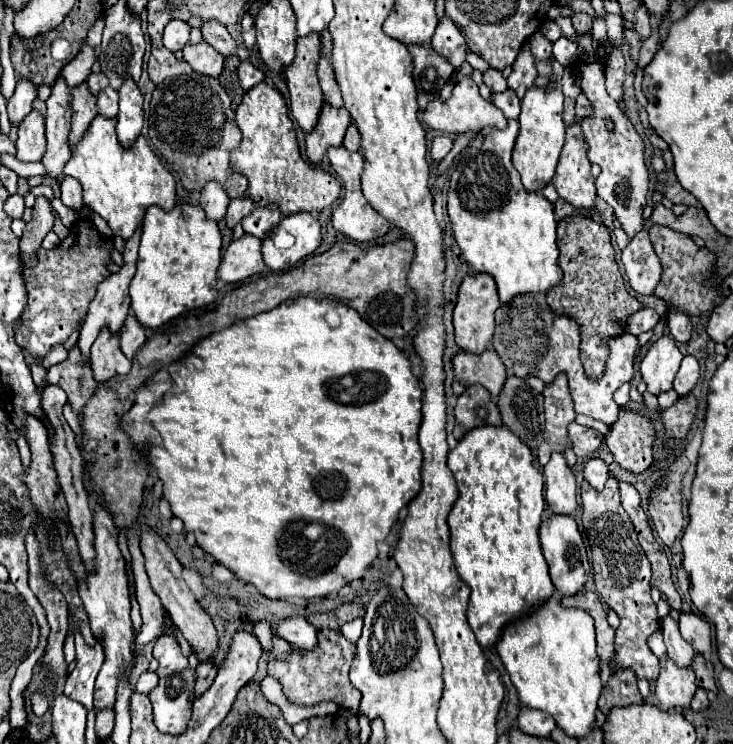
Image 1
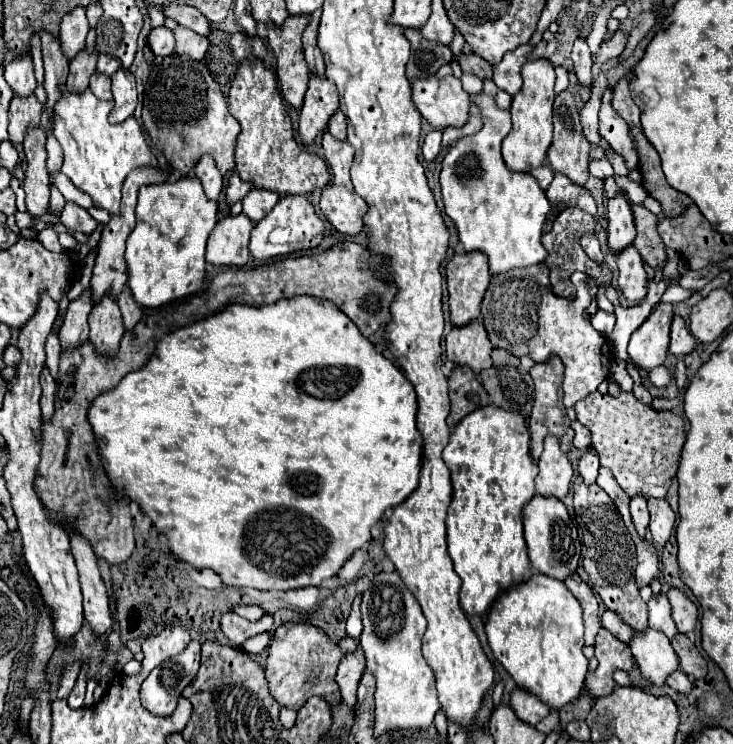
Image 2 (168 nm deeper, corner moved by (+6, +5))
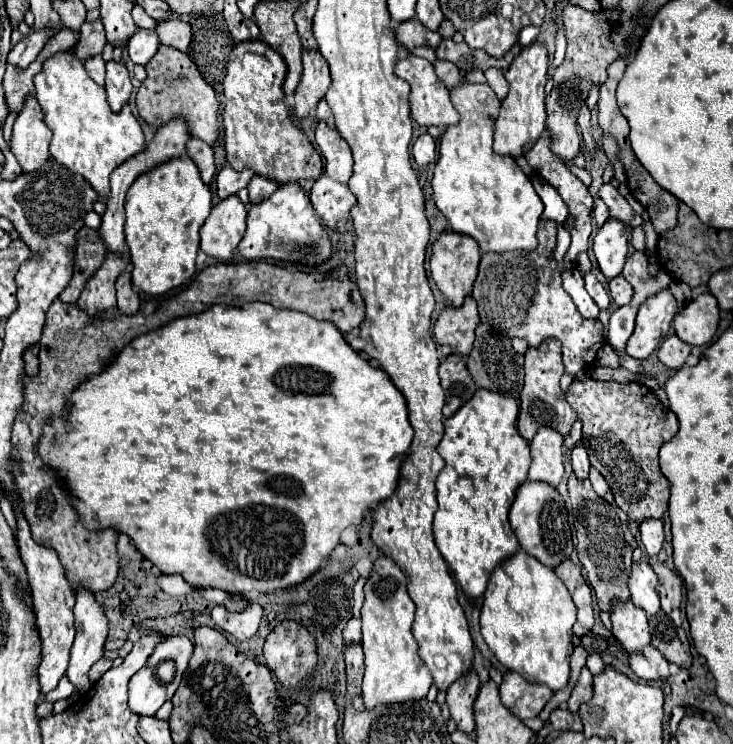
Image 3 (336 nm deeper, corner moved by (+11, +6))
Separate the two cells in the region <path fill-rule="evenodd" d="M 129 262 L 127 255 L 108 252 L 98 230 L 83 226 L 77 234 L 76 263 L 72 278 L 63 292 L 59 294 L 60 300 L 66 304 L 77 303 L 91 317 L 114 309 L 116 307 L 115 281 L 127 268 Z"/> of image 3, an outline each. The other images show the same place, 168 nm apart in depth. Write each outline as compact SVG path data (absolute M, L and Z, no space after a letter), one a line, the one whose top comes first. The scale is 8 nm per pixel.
M83 226L77 234L76 263L71 281L59 294L62 302L66 304L78 302L87 280L93 277L93 274L103 265L107 254L108 248L101 239L99 231Z
M108 252L103 265L87 280L85 288L81 291L77 302L80 308L91 317L114 309L116 307L115 281L127 268L129 262L127 255Z

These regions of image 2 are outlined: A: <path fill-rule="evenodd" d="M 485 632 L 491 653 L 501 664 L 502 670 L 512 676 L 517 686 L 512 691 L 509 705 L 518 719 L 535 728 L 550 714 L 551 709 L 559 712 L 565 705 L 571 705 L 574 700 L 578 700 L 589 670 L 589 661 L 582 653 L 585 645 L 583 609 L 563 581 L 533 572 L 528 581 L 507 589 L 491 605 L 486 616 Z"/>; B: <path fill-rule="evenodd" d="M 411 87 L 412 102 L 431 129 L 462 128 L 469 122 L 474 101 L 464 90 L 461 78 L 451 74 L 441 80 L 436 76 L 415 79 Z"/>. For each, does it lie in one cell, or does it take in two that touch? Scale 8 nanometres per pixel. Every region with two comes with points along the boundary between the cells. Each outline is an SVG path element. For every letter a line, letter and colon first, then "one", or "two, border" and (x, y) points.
A: two, border (517, 688), (523, 688), (531, 692), (551, 708)
B: one

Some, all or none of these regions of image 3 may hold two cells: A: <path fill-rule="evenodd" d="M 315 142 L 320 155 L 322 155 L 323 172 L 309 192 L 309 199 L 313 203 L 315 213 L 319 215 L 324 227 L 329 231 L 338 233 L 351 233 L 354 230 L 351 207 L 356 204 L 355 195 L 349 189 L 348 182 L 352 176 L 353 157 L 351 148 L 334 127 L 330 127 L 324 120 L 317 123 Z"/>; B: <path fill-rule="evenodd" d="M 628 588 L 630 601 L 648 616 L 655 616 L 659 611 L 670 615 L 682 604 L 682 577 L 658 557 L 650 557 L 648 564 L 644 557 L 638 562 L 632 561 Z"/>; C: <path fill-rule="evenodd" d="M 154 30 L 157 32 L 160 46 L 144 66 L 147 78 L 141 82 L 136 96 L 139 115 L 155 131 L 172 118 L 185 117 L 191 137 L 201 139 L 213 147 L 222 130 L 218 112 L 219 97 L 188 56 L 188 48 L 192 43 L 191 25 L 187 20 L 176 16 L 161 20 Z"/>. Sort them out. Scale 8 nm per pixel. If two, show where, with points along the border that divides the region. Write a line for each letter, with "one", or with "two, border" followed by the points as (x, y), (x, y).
A: one
B: two, border (648, 563), (657, 576), (655, 591), (662, 610)
C: two, border (160, 45), (169, 45), (187, 53)

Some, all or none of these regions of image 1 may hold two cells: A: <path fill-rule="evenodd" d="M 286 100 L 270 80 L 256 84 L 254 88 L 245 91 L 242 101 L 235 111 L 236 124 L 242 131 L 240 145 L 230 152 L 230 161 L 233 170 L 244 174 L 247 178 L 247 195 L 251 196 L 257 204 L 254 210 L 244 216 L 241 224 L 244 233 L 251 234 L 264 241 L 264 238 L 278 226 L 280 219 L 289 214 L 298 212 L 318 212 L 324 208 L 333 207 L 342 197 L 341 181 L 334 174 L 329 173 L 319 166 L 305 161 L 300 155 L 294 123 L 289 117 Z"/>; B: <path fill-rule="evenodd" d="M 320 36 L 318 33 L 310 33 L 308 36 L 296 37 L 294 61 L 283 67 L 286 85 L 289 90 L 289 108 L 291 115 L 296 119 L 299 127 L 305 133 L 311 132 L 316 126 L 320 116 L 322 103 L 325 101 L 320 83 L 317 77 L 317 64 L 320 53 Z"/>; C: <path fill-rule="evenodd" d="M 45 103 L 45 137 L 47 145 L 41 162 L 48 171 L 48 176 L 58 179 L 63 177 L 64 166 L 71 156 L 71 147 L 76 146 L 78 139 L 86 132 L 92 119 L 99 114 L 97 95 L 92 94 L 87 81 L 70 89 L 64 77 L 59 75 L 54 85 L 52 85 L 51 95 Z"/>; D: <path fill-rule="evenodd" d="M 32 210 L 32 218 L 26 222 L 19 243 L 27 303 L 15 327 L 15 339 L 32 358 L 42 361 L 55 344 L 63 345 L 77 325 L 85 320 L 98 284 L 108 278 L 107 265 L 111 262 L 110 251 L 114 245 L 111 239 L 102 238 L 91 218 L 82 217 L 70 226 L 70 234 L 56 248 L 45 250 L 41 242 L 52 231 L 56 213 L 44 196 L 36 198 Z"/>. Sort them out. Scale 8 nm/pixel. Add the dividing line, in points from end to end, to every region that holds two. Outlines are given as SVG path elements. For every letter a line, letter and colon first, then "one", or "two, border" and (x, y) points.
A: two, border (257, 205), (273, 202), (283, 215)
B: one
C: two, border (71, 89), (70, 131), (68, 135), (68, 143), (71, 146)
D: two, border (41, 247), (35, 250), (35, 264), (24, 268)

